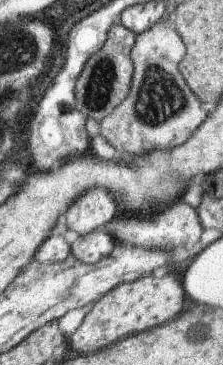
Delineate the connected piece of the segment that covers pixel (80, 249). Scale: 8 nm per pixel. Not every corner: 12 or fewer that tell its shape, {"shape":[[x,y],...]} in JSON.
{"shape":[[93,231],[70,246],[79,263],[91,265],[111,254],[117,244]]}

